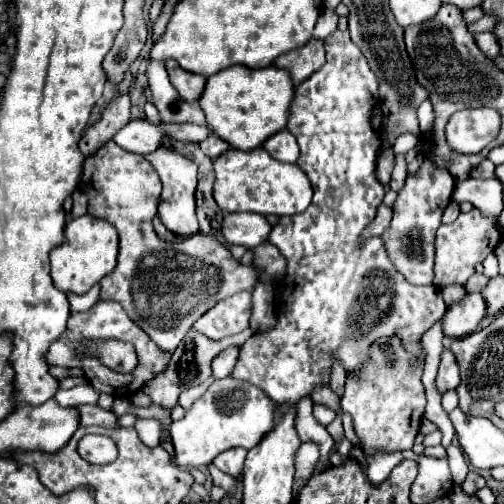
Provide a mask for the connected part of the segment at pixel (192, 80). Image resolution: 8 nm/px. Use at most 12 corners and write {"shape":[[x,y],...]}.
{"shape":[[166,60],[172,86],[184,100],[196,102],[204,76],[182,70]]}

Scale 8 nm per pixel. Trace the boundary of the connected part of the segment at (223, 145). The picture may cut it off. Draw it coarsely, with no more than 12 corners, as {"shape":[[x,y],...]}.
{"shape":[[210,134],[200,142],[206,156],[218,158],[228,142]]}

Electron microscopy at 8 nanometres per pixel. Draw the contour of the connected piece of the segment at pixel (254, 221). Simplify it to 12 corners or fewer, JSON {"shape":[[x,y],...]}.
{"shape":[[224,214],[228,244],[256,248],[268,240],[262,214]]}

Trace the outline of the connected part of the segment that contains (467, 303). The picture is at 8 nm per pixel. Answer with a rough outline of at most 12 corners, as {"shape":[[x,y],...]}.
{"shape":[[466,294],[446,308],[444,336],[472,334],[484,320],[484,298]]}

